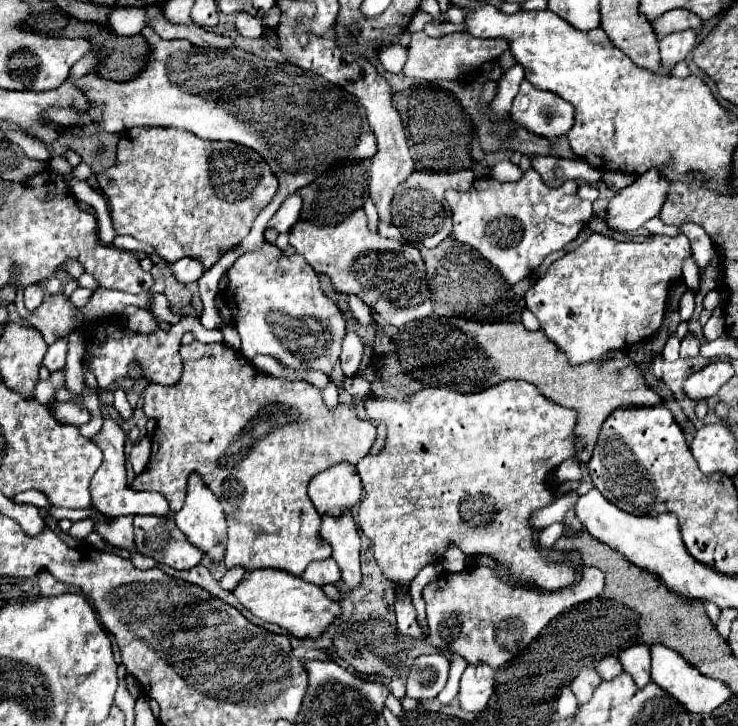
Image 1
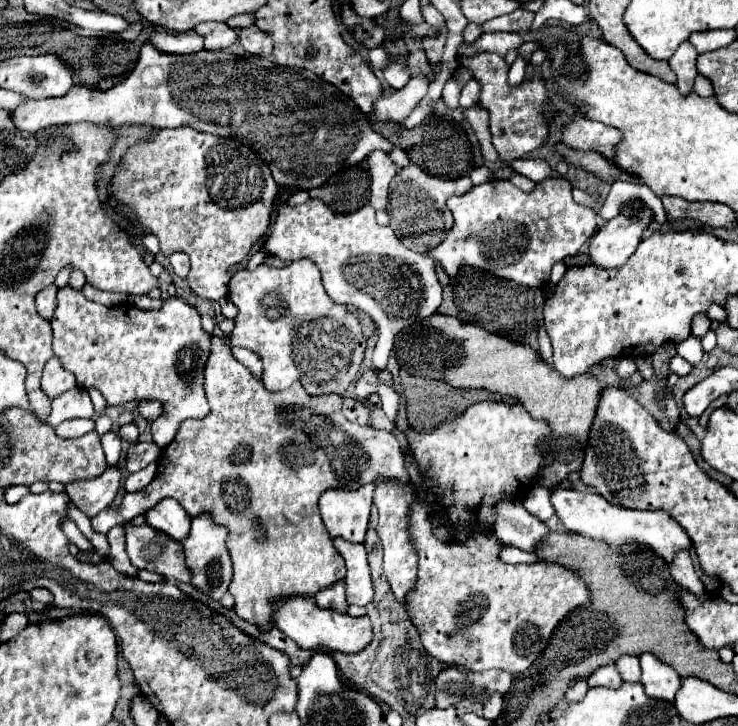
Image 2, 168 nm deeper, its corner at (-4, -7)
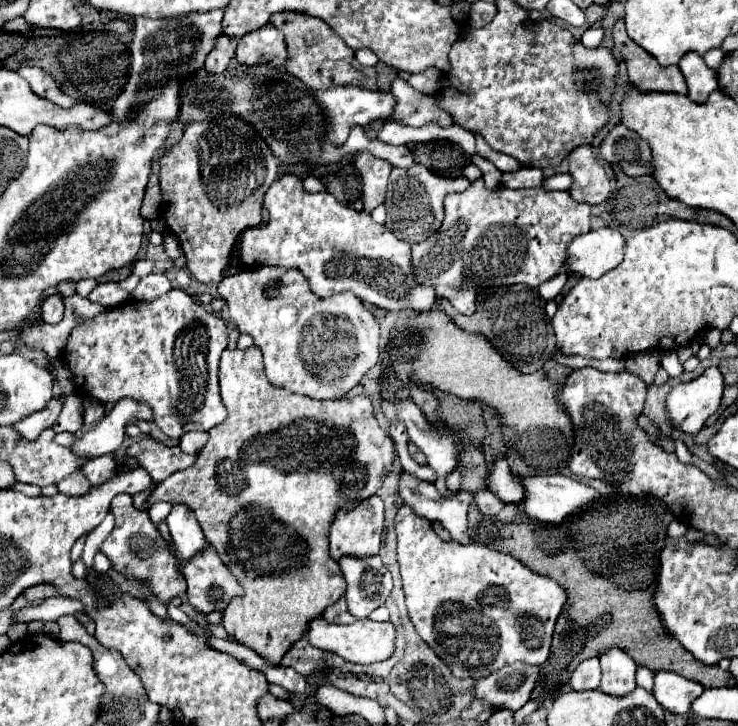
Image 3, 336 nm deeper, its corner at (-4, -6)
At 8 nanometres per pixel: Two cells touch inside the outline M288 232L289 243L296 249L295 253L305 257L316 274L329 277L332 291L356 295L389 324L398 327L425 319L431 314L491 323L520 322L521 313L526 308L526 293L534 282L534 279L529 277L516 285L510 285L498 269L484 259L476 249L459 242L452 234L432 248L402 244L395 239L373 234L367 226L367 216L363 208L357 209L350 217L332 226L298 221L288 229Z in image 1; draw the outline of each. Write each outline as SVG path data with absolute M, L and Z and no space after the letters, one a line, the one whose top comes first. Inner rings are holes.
M363 208L332 226L298 221L288 232L295 253L305 257L316 274L329 277L332 291L356 295L389 324L403 327L433 314L418 245L402 244L370 232Z
M452 234L436 247L419 247L419 252L426 269L433 314L480 322L520 322L526 293L534 282L532 277L510 285L476 249L459 242Z

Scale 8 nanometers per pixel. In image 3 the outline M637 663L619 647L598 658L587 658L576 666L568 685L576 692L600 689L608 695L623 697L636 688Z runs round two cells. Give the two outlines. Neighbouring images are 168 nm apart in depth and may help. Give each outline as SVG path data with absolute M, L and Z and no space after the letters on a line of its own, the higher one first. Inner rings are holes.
M619 647L598 656L601 669L600 690L608 695L623 697L636 688L637 663Z
M587 658L576 666L568 685L576 692L600 688L601 669L597 658Z

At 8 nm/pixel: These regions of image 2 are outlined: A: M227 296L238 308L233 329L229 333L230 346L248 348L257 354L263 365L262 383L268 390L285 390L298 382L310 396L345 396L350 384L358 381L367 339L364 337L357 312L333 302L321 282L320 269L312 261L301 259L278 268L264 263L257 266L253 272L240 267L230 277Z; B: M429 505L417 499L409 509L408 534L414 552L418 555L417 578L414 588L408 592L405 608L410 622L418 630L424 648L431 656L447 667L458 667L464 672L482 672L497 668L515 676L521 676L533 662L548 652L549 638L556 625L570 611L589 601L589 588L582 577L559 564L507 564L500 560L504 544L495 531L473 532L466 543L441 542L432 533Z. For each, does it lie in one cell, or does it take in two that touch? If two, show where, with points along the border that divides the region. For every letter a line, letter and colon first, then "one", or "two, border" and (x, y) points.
A: one
B: one

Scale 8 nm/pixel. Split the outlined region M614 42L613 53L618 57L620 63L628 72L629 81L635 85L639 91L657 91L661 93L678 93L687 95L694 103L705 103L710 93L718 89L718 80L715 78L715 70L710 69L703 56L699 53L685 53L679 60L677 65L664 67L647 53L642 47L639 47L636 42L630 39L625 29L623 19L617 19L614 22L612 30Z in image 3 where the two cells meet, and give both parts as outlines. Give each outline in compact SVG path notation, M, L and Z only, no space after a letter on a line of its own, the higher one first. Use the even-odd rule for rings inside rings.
M623 19L614 22L613 53L628 72L629 81L639 91L657 91L687 95L687 85L677 65L664 67L636 42L630 39Z
M685 53L677 63L687 85L687 97L694 103L705 103L710 93L718 89L715 70L710 69L699 53Z

